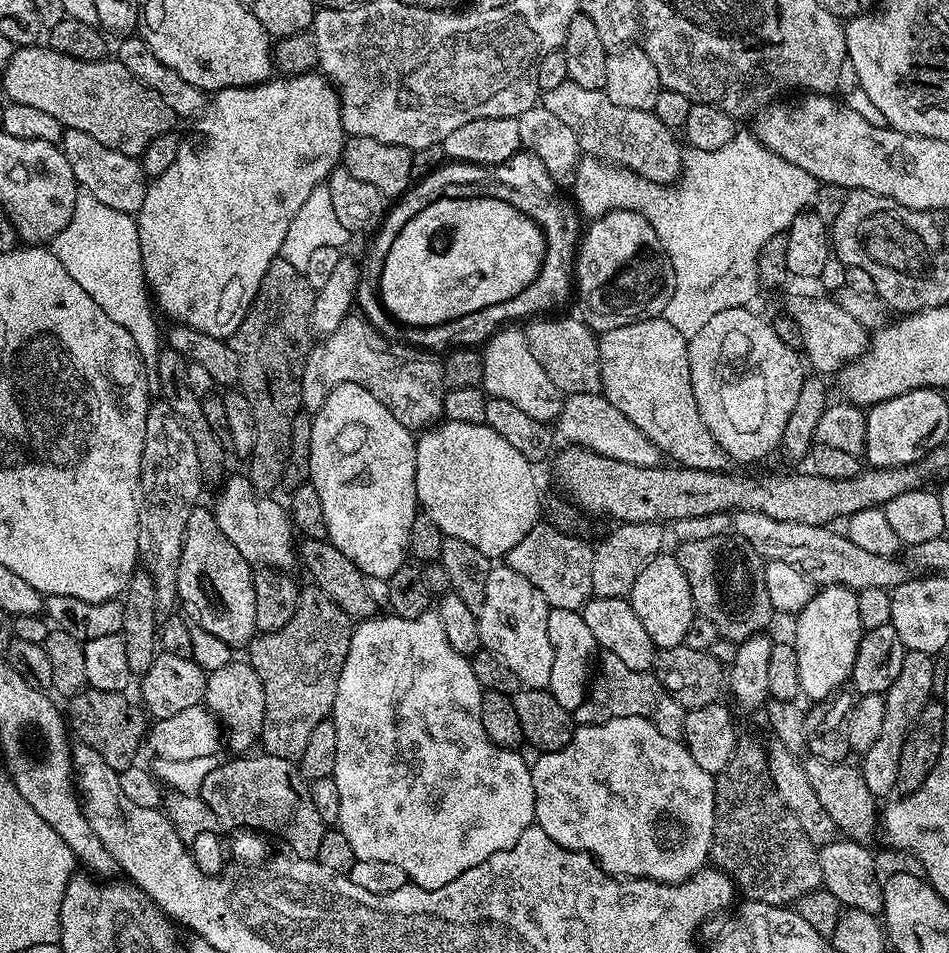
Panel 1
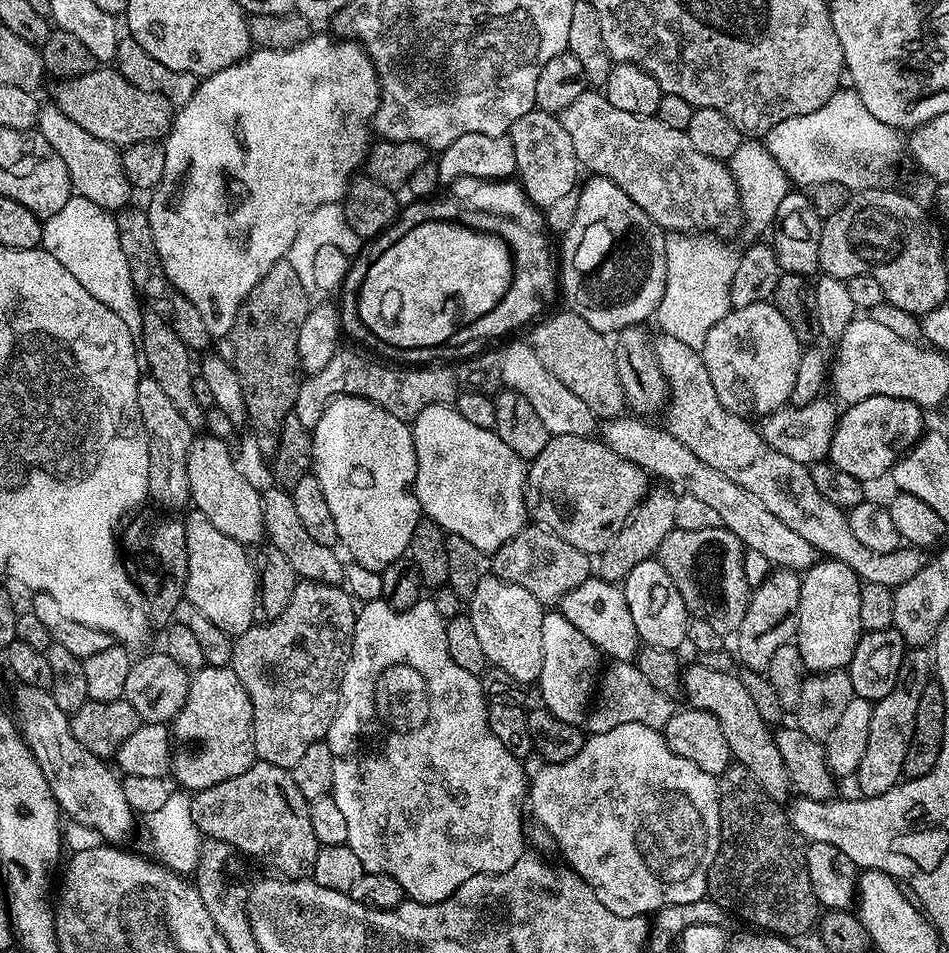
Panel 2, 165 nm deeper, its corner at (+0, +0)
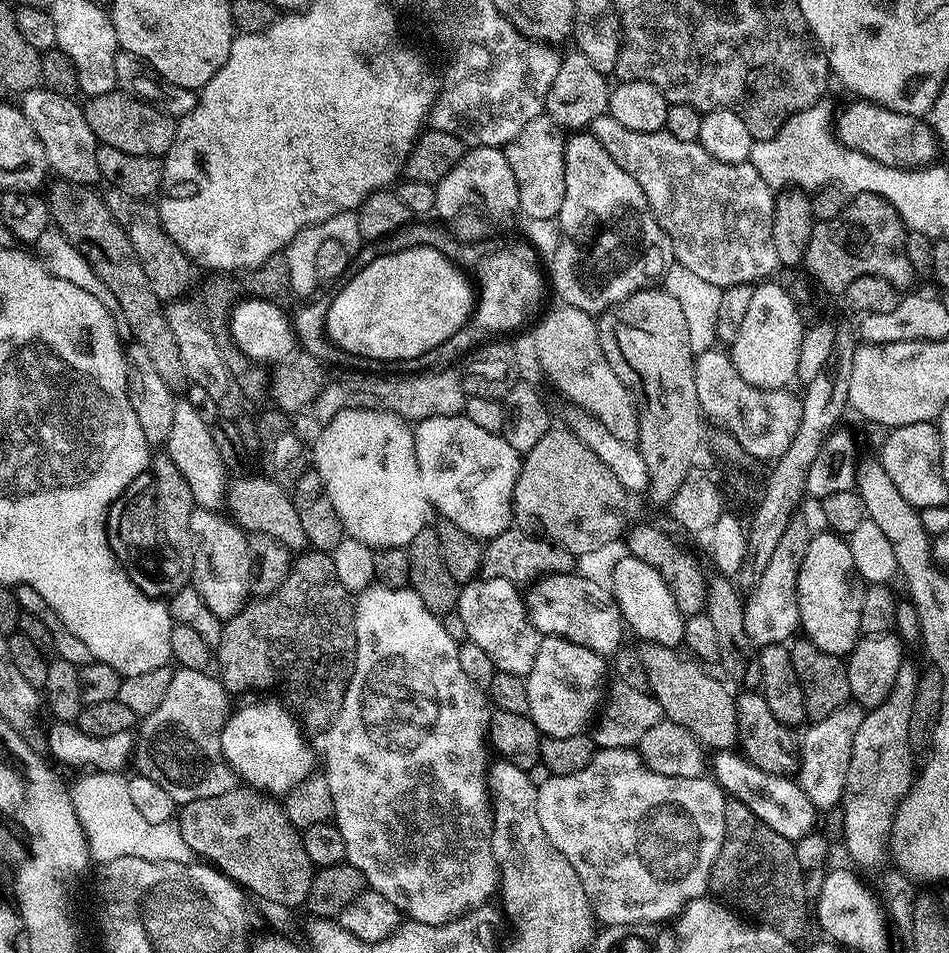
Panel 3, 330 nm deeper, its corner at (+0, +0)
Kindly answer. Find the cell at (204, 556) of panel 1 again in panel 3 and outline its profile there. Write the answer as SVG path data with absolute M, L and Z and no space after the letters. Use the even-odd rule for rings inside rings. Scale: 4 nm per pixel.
M196 507L190 518L190 531L194 542L194 558L192 559L191 587L202 594L202 602L210 606L210 610L220 621L229 620L231 616L241 611L250 599L248 587L250 586L250 546L248 536L243 528L236 525L235 520L219 511Z

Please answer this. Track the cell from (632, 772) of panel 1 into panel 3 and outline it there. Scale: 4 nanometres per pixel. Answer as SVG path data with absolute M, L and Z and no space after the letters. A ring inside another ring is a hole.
M601 748L586 767L578 770L578 774L552 775L550 782L537 788L536 793L538 794L538 822L542 822L542 830L546 830L546 838L550 838L554 850L558 850L562 858L566 858L566 862L574 866L574 874L578 874L582 882L582 890L586 890L586 898L592 907L593 917L601 925L625 926L624 924L656 924L659 920L668 919L671 921L679 917L690 901L701 899L709 891L710 870L714 866L714 858L718 858L718 850L722 850L722 838L726 830L726 806L724 805L726 793L715 779L707 775L698 778L666 778L666 774L654 774L654 770L647 768L642 762L639 751L631 748Z

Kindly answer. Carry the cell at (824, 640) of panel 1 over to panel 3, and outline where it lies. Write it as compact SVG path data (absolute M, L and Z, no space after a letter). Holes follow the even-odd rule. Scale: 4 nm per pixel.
M831 530L823 531L817 531L806 546L806 558L802 558L802 570L798 574L800 628L818 650L844 658L854 650L862 635L860 623L866 585L856 572L847 539Z

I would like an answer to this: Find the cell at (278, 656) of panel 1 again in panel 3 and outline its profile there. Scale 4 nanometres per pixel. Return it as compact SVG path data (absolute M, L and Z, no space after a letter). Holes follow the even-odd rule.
M315 550L301 551L299 555L297 555L295 559L293 559L292 568L288 572L286 582L282 582L282 586L278 586L278 590L274 590L268 596L258 596L249 599L248 603L245 604L244 608L241 609L240 612L231 616L229 620L223 621L223 625L224 629L222 630L222 638L218 643L214 645L214 656L215 659L218 661L218 668L220 664L220 672L218 671L218 676L219 679L222 681L224 687L229 690L235 690L235 688L272 688L275 686L275 684L277 684L277 686L280 687L282 691L284 691L285 697L283 696L283 699L285 701L287 701L286 699L289 700L289 702L287 701L287 703L290 705L291 711L295 713L295 715L299 717L299 719L303 721L303 723L305 720L305 722L308 723L309 726L312 728L320 728L319 730L327 729L328 725L331 724L332 720L338 714L338 710L340 709L340 707L342 706L342 702L346 698L346 690L348 689L348 683L350 682L350 678L352 677L352 675L354 674L354 670L356 669L356 610L354 607L354 596L353 593L348 592L346 586L342 586L342 583L339 582L338 576L335 574L335 566L334 562L332 561L331 555L326 552L317 552Z

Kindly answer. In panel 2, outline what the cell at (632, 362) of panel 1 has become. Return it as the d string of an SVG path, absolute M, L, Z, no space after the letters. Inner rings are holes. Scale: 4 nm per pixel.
M661 335L659 339L654 344L656 357L660 359L662 372L668 379L670 391L666 428L674 438L678 438L678 442L682 442L682 446L690 446L690 451L699 460L706 462L706 466L714 466L714 470L722 470L722 474L726 474L730 482L754 494L754 498L758 498L758 502L762 502L762 506L766 506L766 510L770 510L774 518L786 522L786 526L790 526L794 534L806 538L806 542L810 542L810 546L814 546L817 553L823 554L830 560L846 562L846 566L854 570L854 574L861 582L895 590L898 586L902 586L902 582L910 582L910 578L914 578L914 574L922 570L926 556L921 549L901 546L890 550L890 554L878 554L878 550L870 550L867 546L862 546L862 542L858 542L858 538L854 538L850 530L847 511L834 506L834 502L826 502L826 498L818 494L818 486L814 486L814 478L809 465L794 462L794 458L786 458L786 454L778 454L778 450L771 448L761 438L757 425L751 419L726 410L722 402L718 402L718 393L714 390L714 382L710 382L710 373L706 371L703 355L697 349L686 346L686 342L678 342L678 338Z

